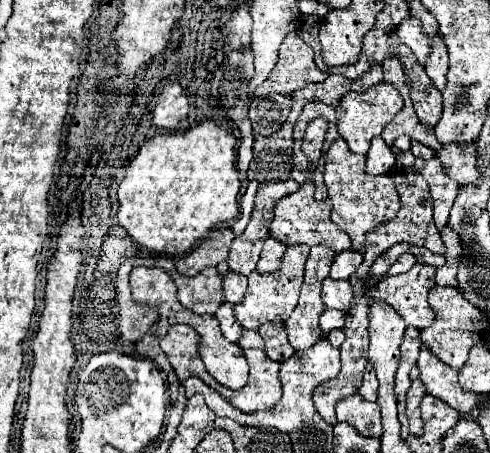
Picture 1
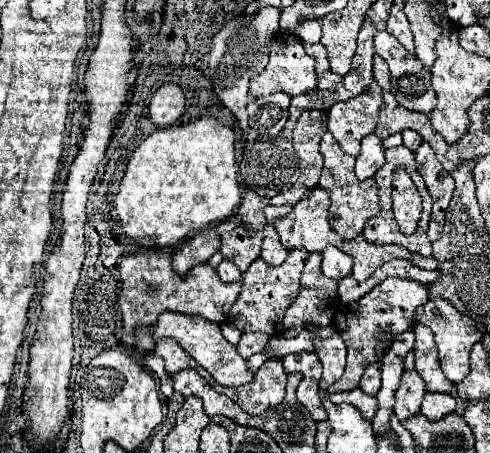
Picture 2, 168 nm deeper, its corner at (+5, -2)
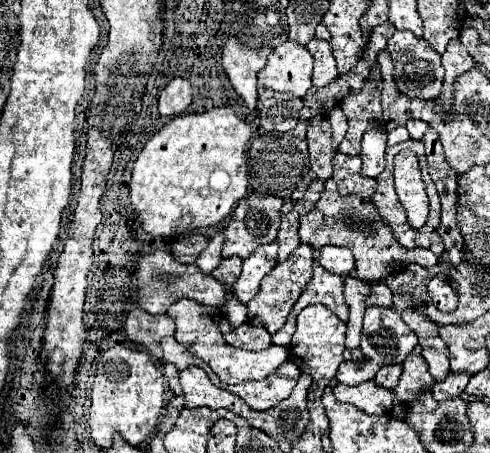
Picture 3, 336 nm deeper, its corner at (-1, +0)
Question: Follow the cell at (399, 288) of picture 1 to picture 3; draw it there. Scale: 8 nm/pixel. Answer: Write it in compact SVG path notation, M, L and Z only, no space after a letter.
M405 292L403 294L395 294L393 298L393 306L391 308L383 308L383 306L369 306L363 318L363 332L361 332L361 352L363 352L363 362L345 362L345 364L353 364L353 370L347 370L343 374L337 374L337 382L345 384L345 386L357 386L365 380L373 380L375 372L385 366L385 364L401 364L405 360L405 356L417 346L417 336L415 332L403 322L403 310L407 310L407 306L413 306L413 298L411 294Z

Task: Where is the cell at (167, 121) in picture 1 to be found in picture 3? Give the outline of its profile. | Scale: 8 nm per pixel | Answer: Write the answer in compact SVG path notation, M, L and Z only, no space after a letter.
M173 78L159 94L159 114L173 118L183 114L193 100L191 84L187 78Z

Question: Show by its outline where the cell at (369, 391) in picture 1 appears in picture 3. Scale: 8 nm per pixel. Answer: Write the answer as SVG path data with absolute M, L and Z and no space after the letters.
M391 364L391 366L383 366L377 376L373 378L377 386L383 386L387 390L393 390L397 380L399 380L399 372L401 372L401 364Z

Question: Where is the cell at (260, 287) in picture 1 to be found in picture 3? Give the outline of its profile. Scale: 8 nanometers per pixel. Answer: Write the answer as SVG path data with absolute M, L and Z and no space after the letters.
M301 244L283 264L277 264L263 280L259 292L253 296L253 300L247 302L247 324L263 326L269 334L275 334L279 328L283 328L287 314L291 312L293 304L301 296L305 284L311 278L311 266L313 266L313 248L309 244Z

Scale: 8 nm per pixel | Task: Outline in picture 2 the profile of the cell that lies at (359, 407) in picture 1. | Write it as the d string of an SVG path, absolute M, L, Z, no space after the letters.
M355 388L351 392L339 392L339 394L331 394L331 402L349 402L353 404L361 416L365 420L373 420L375 410L377 410L377 398L375 396L367 396L361 392L361 388Z

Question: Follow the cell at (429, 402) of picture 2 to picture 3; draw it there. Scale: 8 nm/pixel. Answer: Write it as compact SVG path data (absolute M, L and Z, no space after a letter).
M449 374L447 380L435 382L435 384L431 386L431 394L433 394L433 398L439 400L439 402L441 402L441 400L453 400L453 398L461 396L461 392L465 390L469 378L471 378L471 376L467 376L467 374Z

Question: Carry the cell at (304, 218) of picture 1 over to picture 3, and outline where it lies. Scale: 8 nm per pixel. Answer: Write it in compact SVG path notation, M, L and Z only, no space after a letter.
M331 178L323 184L319 204L315 204L315 208L309 214L301 216L299 240L303 244L309 244L313 250L321 250L325 244L347 246L355 256L357 276L367 282L383 280L391 274L393 268L407 266L411 262L415 262L423 268L433 268L439 262L437 254L433 254L427 248L405 250L395 238L391 238L391 230L387 228L387 224L383 224L383 220L379 220L379 214L375 212L375 206L371 202L363 204L363 200L359 200L359 198L339 196L337 184Z

